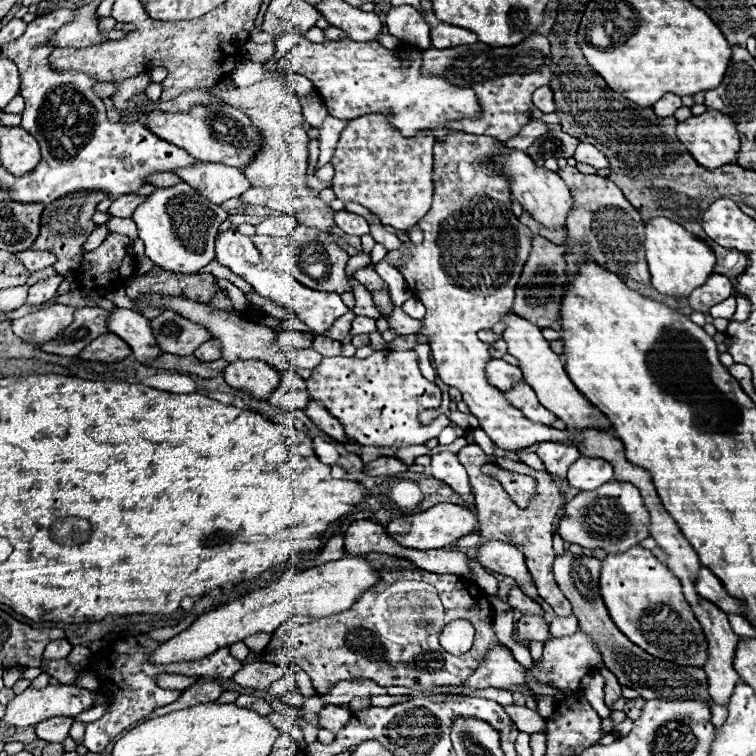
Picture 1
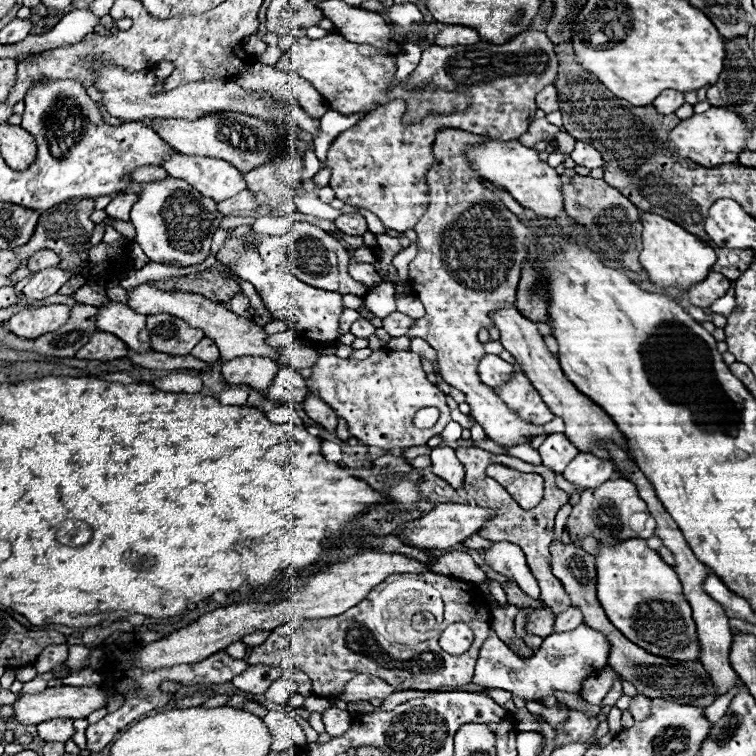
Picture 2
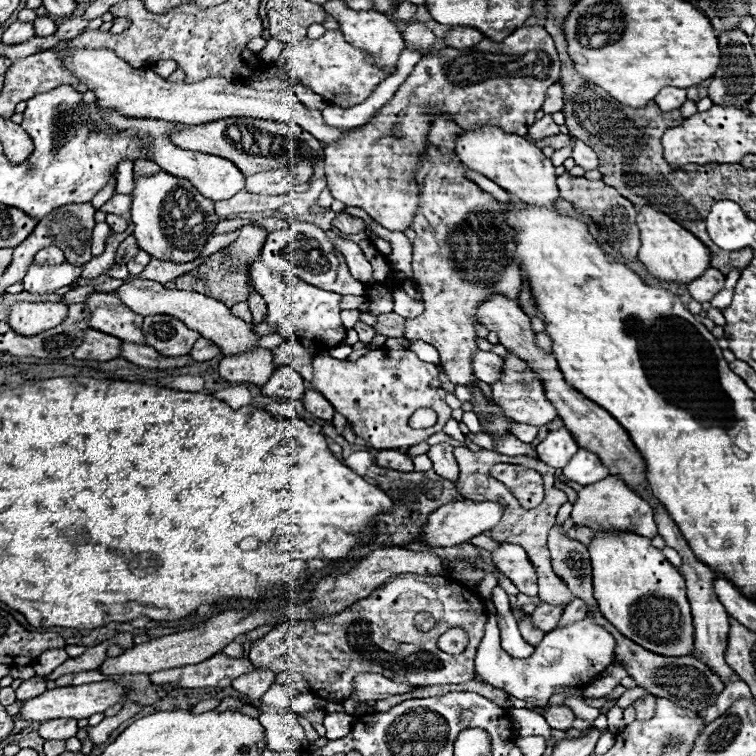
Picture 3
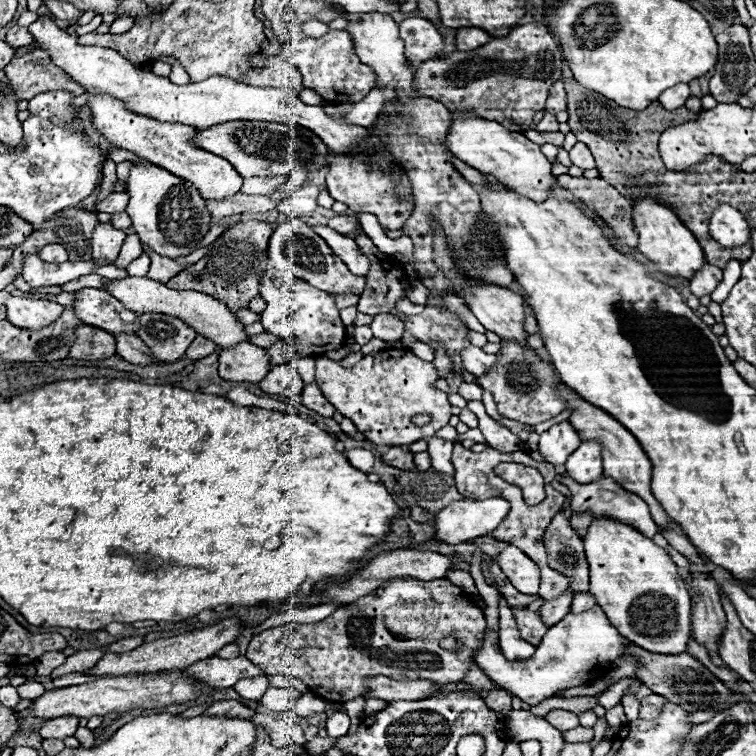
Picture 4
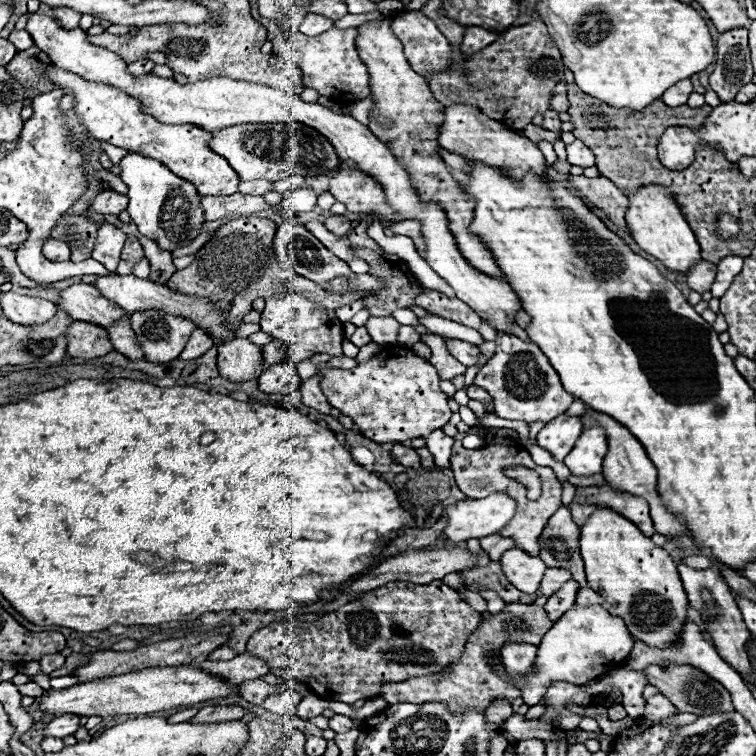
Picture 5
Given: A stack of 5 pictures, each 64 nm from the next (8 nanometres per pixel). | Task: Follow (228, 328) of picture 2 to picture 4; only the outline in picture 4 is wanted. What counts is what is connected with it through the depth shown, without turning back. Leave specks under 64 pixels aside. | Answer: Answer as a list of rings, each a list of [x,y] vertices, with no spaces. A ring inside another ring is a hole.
[[[138,276],[110,280],[110,282],[104,284],[104,290],[110,296],[116,296],[124,304],[124,308],[128,308],[132,312],[140,312],[140,314],[144,314],[144,312],[164,312],[164,314],[170,314],[170,316],[176,316],[176,318],[184,320],[198,334],[202,334],[206,338],[212,338],[218,348],[232,348],[238,342],[248,340],[248,336],[244,334],[244,326],[238,322],[238,318],[224,304],[220,304],[216,298],[210,298],[202,292],[172,290],[172,288],[166,288],[160,282],[154,282],[154,280],[148,280],[148,278],[138,278]]]

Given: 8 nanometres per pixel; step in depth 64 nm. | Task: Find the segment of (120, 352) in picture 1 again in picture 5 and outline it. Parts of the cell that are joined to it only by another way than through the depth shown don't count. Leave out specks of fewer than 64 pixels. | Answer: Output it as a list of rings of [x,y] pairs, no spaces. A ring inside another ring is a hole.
[[[72,322],[66,328],[66,350],[72,358],[98,358],[112,350],[108,332],[90,322]]]

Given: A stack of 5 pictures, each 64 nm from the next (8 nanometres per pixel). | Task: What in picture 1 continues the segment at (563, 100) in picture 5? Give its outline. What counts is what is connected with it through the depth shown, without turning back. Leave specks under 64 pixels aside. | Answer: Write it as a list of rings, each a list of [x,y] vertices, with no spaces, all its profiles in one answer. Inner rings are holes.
[[[550,86],[538,88],[538,90],[534,92],[532,100],[534,100],[534,106],[536,106],[538,110],[542,110],[544,114],[550,114],[550,112],[554,112],[554,110],[556,110],[556,104],[554,104],[554,94],[552,94]]]

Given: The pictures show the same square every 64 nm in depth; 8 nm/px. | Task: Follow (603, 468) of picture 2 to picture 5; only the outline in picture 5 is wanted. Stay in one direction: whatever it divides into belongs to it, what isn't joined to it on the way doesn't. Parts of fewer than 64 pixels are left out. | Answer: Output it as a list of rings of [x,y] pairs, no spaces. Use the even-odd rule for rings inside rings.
[[[602,426],[586,428],[576,440],[570,454],[564,458],[564,464],[574,476],[592,476],[602,472],[602,460],[606,454],[608,442]]]

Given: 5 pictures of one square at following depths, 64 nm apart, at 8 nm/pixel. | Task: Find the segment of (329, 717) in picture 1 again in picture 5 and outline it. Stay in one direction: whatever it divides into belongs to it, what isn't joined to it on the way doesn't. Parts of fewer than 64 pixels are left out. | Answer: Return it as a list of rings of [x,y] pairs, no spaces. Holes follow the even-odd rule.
[[[334,714],[330,718],[330,728],[336,732],[336,734],[342,734],[342,732],[348,732],[352,730],[356,724],[348,718],[348,716],[342,716],[342,714]]]

